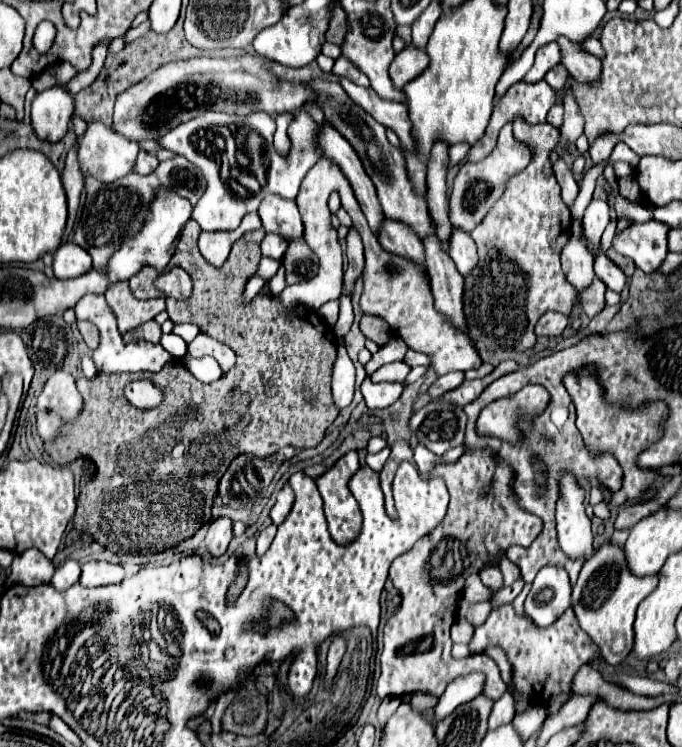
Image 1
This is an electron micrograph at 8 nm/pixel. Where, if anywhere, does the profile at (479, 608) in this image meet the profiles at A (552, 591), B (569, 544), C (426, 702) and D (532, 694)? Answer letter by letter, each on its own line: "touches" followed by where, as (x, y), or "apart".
A: apart
B: apart
C: apart
D: touches (486, 619)

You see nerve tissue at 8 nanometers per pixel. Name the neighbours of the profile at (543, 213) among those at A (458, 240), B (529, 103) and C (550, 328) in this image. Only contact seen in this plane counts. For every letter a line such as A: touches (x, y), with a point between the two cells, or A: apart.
A: touches (477, 253)
B: touches (528, 121)
C: touches (545, 313)

